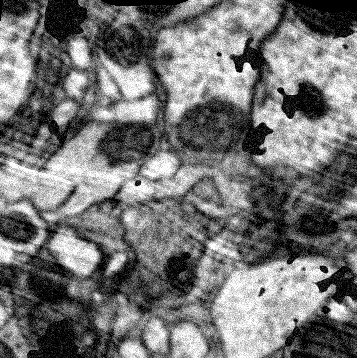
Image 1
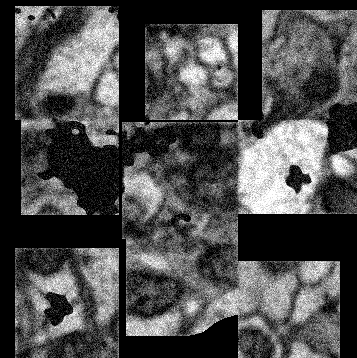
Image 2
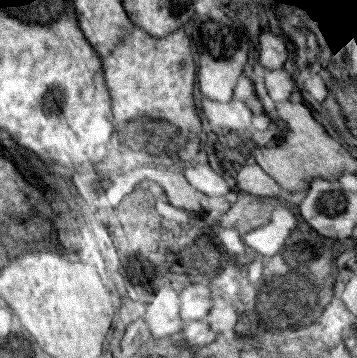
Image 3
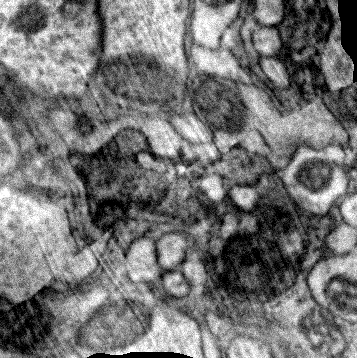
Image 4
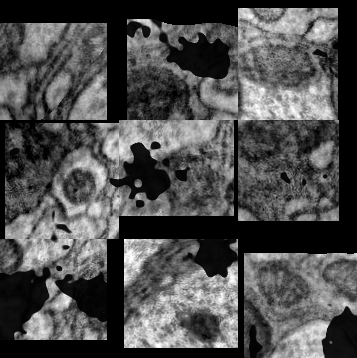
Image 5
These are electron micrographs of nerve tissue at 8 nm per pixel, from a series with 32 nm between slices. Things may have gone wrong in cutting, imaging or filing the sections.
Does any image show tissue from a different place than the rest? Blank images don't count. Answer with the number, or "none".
none

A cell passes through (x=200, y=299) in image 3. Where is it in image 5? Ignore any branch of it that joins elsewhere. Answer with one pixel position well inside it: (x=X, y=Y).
(x=40, y=328)

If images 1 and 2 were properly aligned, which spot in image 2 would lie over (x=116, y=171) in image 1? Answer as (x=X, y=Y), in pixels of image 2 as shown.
(x=281, y=281)

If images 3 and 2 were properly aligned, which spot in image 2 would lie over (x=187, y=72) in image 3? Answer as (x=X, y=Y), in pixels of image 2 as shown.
(x=84, y=272)

